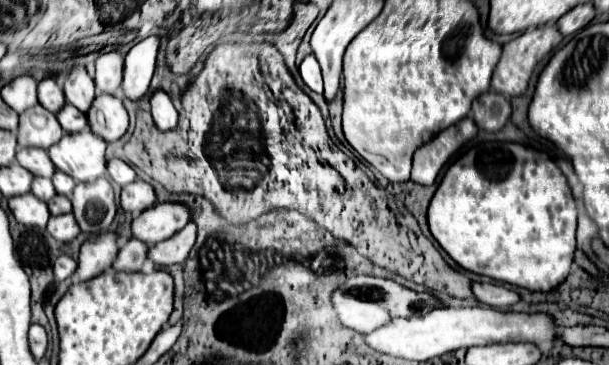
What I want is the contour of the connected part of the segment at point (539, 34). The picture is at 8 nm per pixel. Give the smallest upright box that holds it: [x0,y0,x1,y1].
[491,25,561,97]

